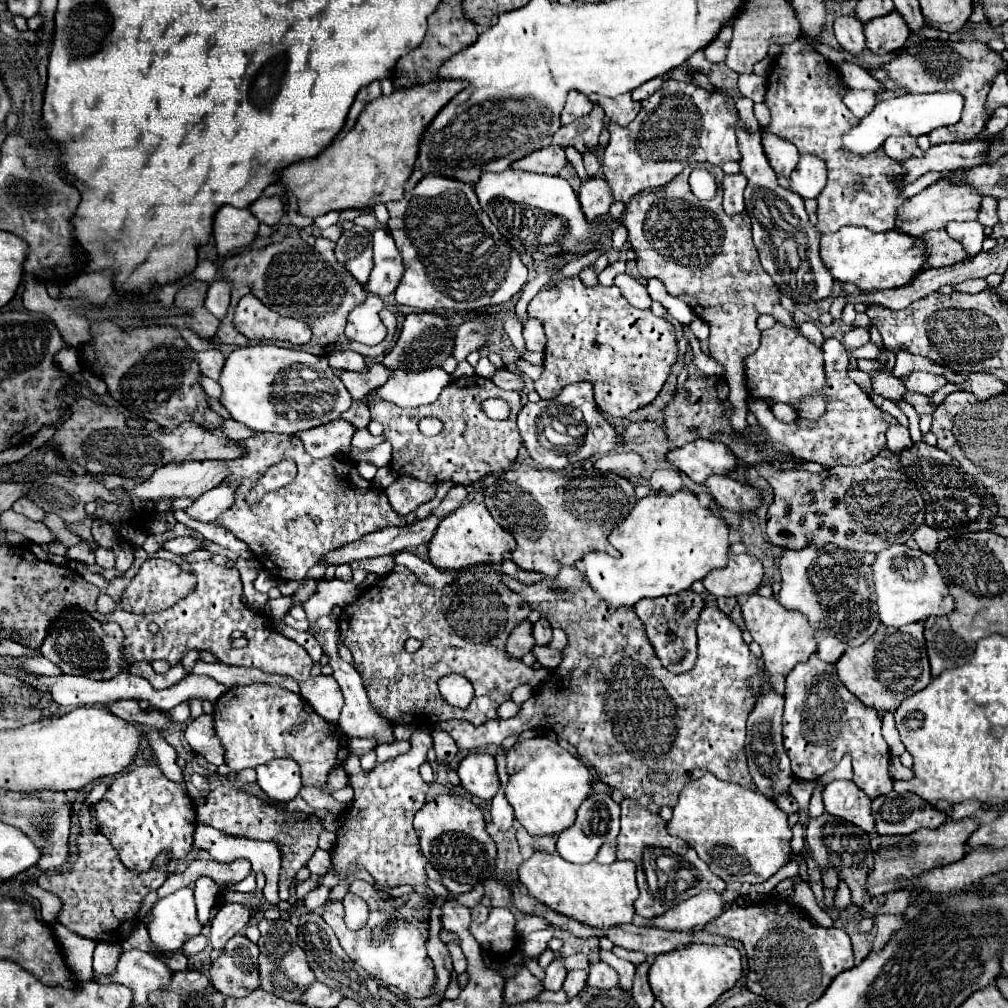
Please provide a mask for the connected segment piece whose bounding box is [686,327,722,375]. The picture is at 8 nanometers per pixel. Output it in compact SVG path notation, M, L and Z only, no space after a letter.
M686 327L686 337L688 337L690 347L692 347L692 351L694 351L692 365L694 365L696 373L702 373L702 375L722 375L722 367L718 367L718 365L716 365L716 361L714 361L710 355L706 355L706 353L702 353L702 351L700 351L698 339L690 333L690 329L688 329L688 327Z

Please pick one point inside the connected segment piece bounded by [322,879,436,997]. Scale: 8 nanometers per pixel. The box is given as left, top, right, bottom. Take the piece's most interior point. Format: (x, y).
(391, 948)

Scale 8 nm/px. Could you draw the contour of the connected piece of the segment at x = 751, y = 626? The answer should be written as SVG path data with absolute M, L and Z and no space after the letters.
M752 593L742 601L740 607L742 607L746 629L750 631L752 639L762 647L764 671L750 679L750 689L754 697L760 697L762 693L772 691L772 683L770 683L772 675L786 677L792 671L792 667L796 667L796 663L808 661L808 657L816 651L816 641L812 637L812 629L808 627L806 617L796 611L784 609L776 599L764 599L758 593Z

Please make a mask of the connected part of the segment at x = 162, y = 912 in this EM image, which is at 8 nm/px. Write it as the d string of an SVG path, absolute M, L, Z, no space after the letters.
M194 885L182 887L176 893L162 897L154 903L148 921L148 933L152 943L164 951L180 951L182 943L202 931L196 919Z

